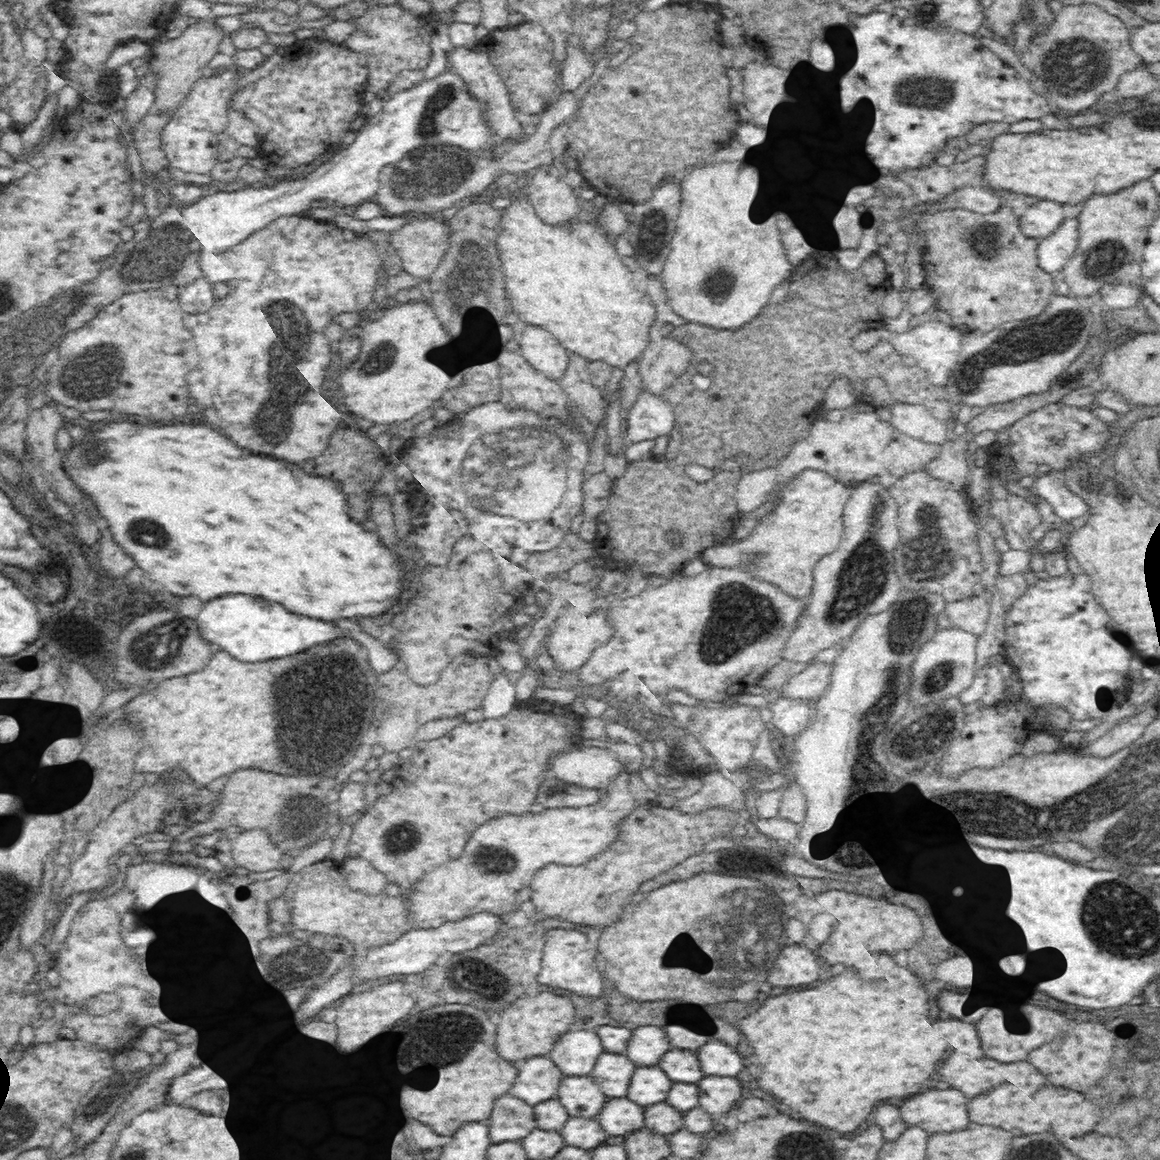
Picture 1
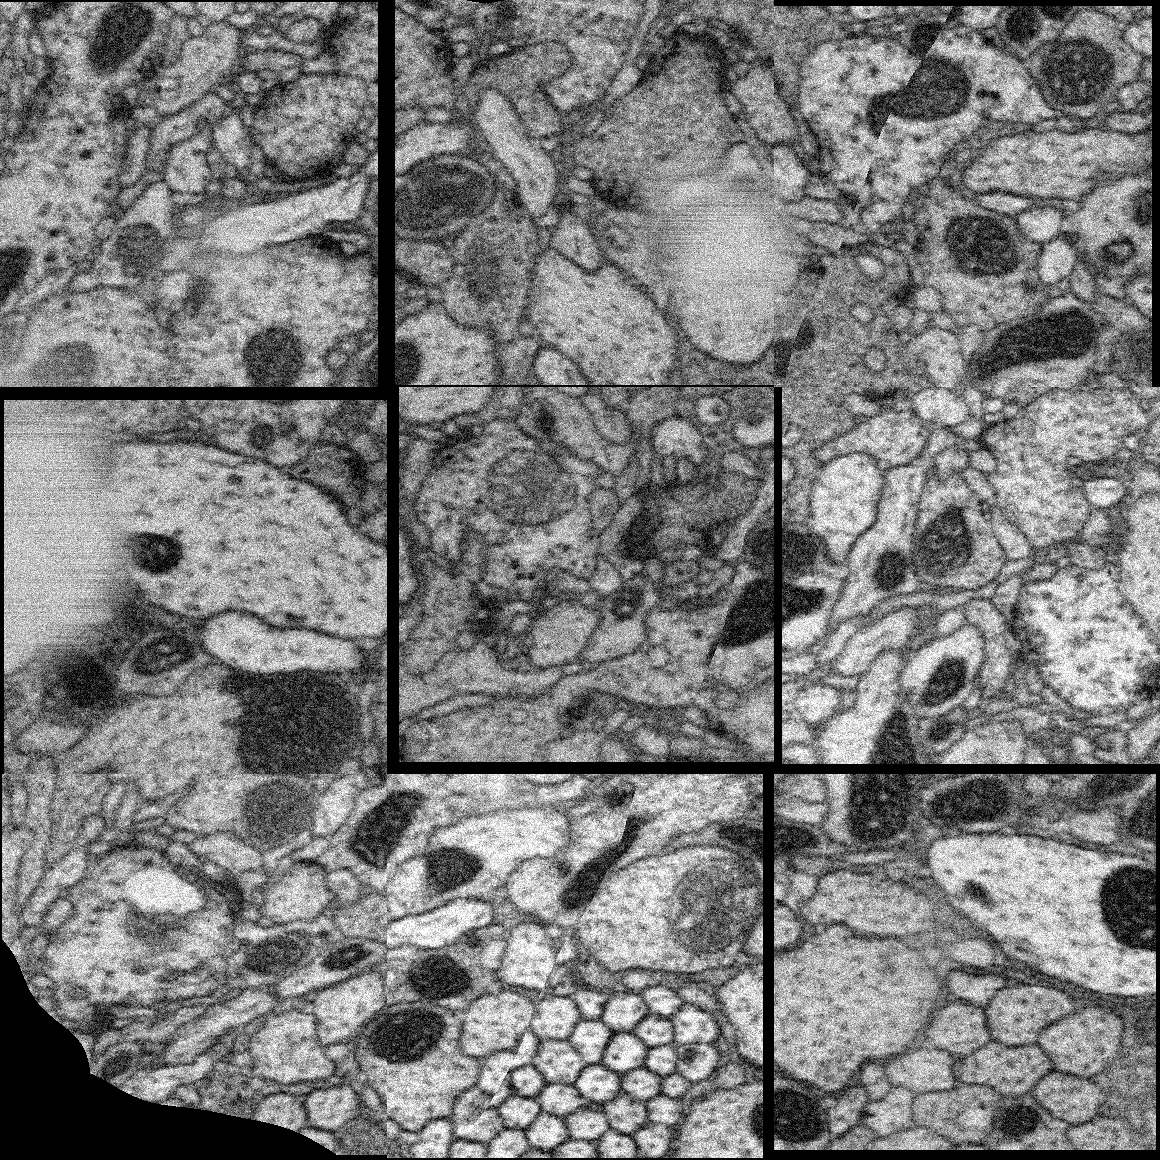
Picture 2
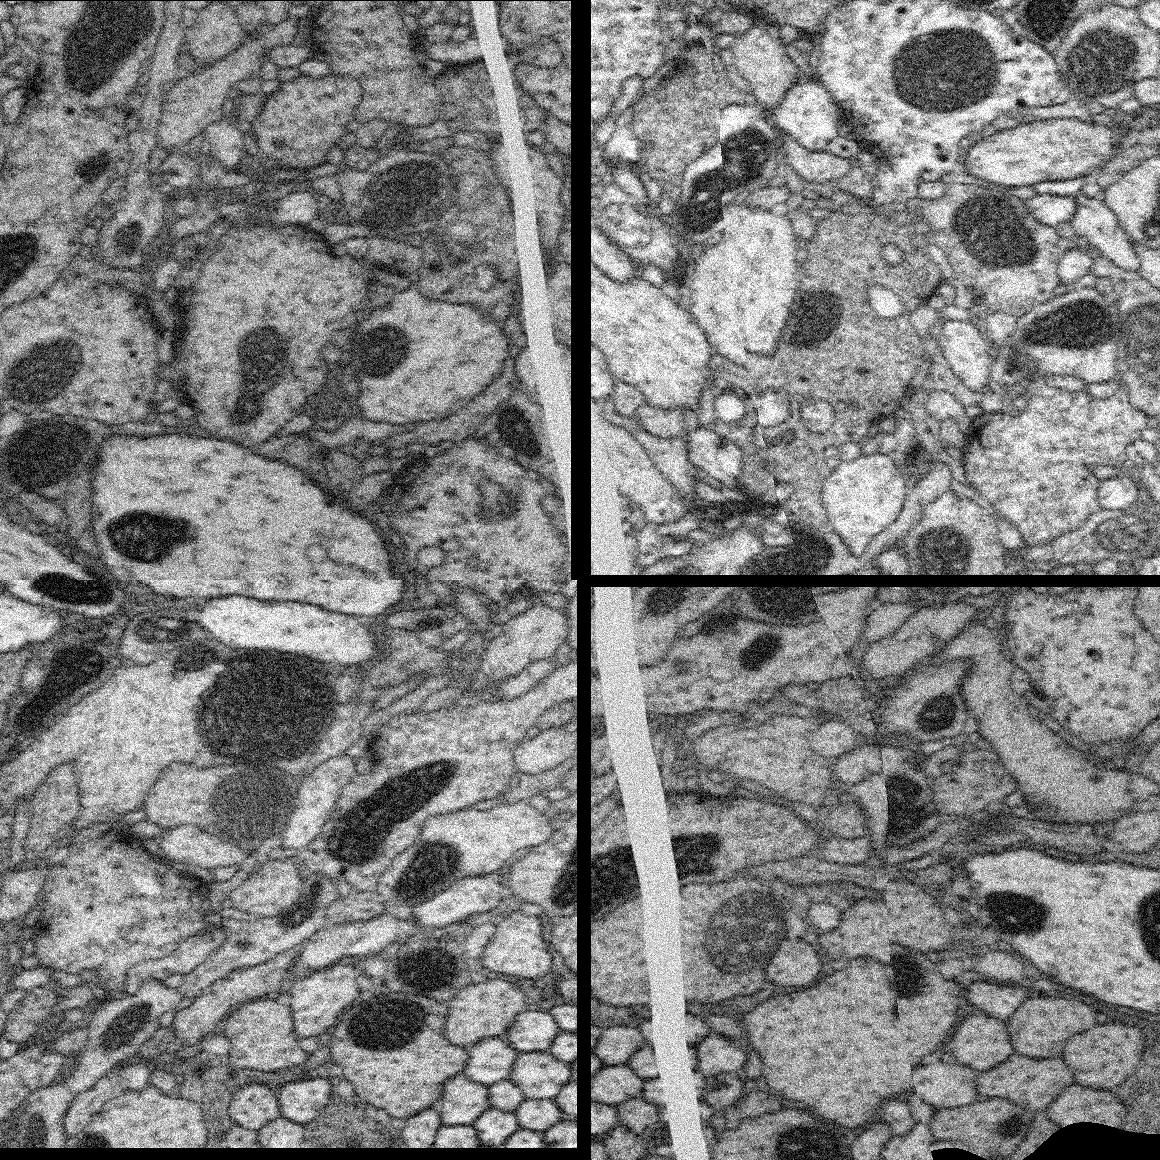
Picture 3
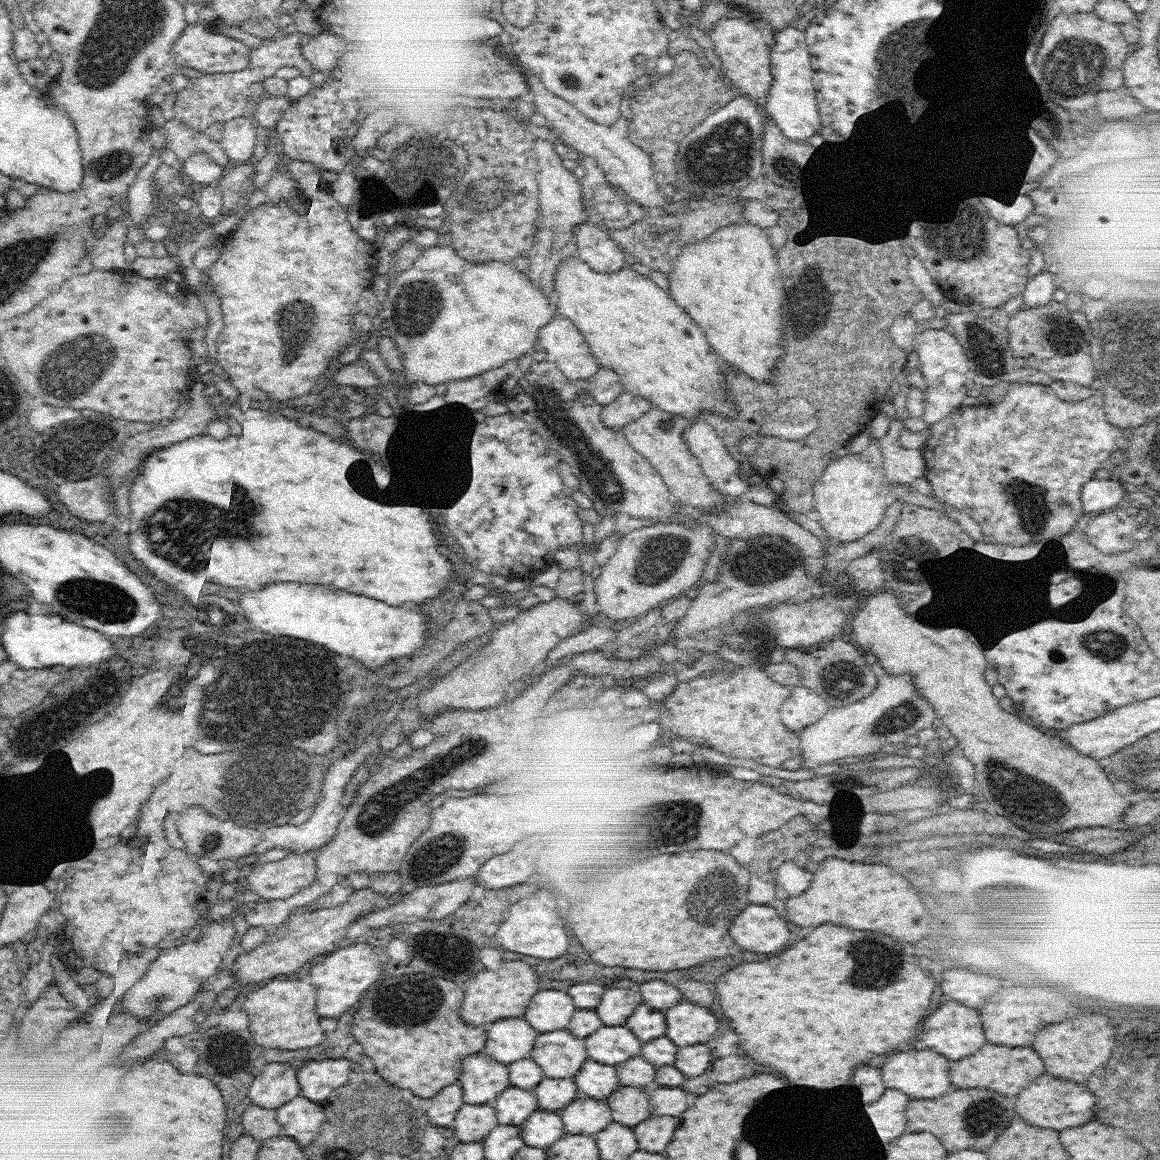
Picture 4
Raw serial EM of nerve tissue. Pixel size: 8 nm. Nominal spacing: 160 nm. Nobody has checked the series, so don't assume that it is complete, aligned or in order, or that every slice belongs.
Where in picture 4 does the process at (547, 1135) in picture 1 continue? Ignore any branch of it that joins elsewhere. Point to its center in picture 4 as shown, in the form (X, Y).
(514, 1107)

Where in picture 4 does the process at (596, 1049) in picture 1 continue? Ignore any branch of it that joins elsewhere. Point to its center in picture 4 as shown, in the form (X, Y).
(553, 1011)

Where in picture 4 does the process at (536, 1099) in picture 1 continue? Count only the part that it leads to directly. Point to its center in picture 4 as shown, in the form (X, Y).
(510, 1041)

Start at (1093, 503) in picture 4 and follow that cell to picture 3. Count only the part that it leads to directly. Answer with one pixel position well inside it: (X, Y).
(1115, 495)

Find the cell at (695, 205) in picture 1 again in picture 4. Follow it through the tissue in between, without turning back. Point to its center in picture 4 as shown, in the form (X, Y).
(732, 283)

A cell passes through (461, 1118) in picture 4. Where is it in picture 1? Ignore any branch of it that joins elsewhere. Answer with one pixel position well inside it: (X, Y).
(509, 1157)

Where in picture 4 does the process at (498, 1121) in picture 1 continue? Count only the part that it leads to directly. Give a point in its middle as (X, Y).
(483, 1081)

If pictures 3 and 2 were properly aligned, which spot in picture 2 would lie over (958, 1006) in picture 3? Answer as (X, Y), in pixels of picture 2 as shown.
(933, 988)

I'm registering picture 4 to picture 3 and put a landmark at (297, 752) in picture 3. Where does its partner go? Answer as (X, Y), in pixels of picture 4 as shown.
(320, 736)

